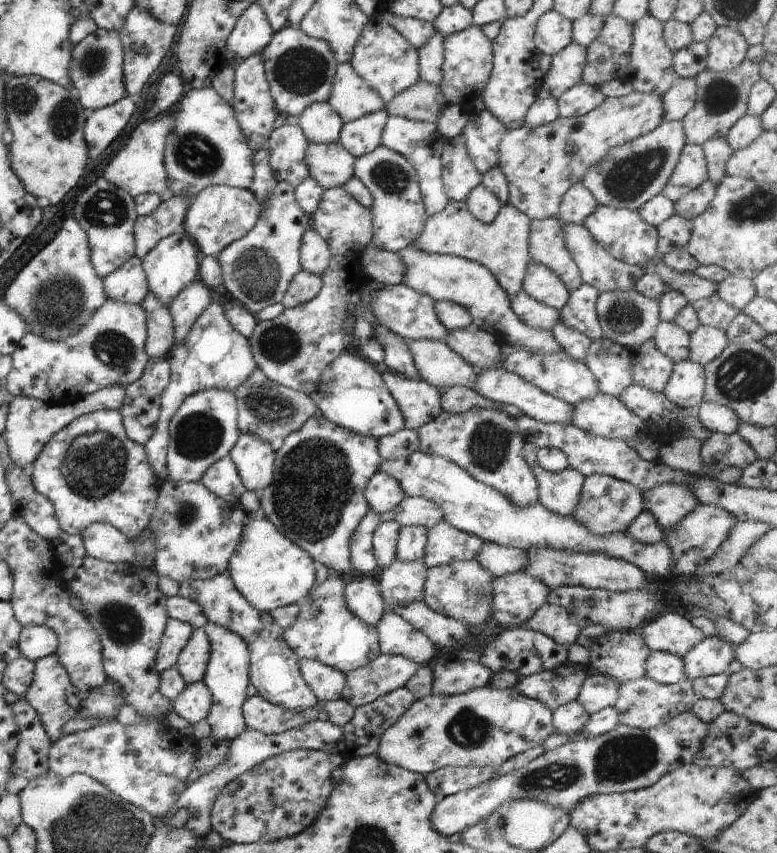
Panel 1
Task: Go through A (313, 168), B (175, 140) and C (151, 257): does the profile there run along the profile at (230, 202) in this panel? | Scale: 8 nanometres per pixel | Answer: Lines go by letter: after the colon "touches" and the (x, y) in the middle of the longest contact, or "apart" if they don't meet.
A: apart
B: touches (219, 184)
C: touches (193, 243)

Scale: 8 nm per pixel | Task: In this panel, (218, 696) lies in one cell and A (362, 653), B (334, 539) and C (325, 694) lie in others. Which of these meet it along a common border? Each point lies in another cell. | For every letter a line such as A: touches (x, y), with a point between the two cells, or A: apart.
A: apart
B: apart
C: apart

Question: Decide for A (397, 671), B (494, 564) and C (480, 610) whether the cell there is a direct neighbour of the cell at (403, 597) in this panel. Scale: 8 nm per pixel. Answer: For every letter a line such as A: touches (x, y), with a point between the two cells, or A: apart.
A: apart
B: apart
C: touches (422, 584)

